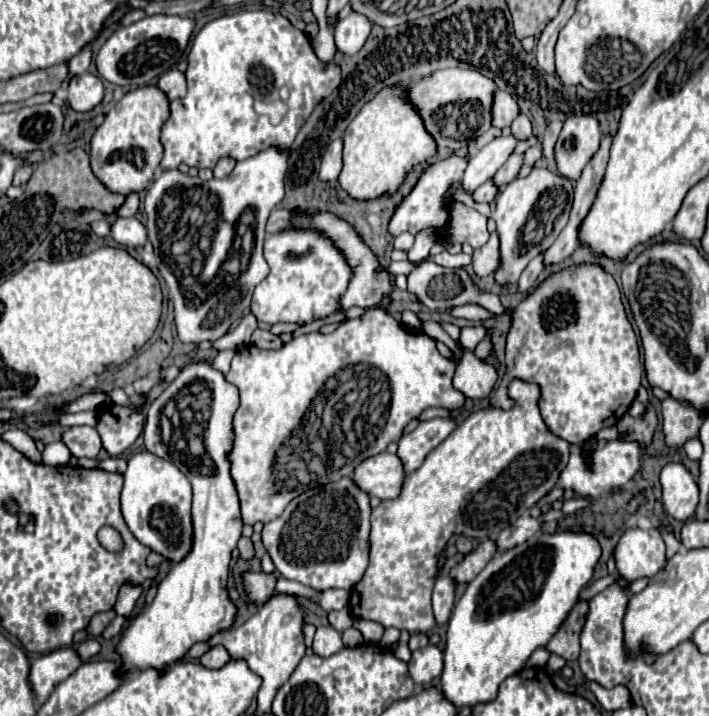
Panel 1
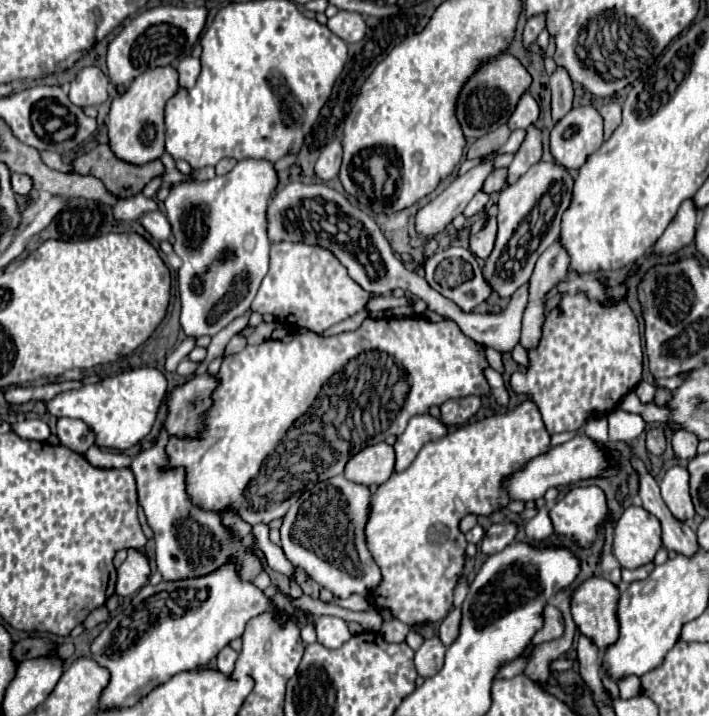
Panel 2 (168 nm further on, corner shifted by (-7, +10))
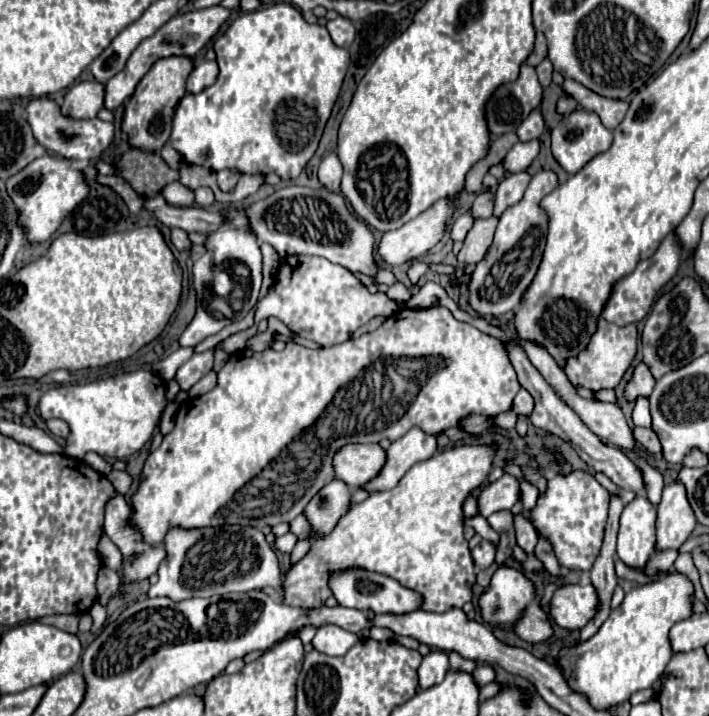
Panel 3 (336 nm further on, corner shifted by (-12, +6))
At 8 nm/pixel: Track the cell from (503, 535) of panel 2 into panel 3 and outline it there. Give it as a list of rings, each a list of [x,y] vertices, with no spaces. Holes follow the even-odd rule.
[[[482,540],[474,550],[472,550],[472,558],[480,568],[488,568],[494,564],[494,556],[496,556],[498,546],[490,540]]]

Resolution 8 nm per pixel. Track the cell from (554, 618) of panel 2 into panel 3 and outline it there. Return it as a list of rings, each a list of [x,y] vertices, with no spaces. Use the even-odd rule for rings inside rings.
[[[530,604],[524,618],[520,618],[520,622],[516,622],[514,632],[530,642],[530,644],[538,644],[538,642],[548,642],[554,634],[552,624],[550,624],[550,616],[542,610],[542,606],[538,604]]]

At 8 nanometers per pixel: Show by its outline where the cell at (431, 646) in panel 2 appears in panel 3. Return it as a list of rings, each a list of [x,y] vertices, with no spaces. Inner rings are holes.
[[[430,650],[430,654],[422,658],[422,664],[418,668],[420,688],[430,688],[436,682],[442,682],[448,668],[448,654],[444,650]]]

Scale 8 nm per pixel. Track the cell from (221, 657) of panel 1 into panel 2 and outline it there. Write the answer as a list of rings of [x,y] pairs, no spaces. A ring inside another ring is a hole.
[[[225,646],[219,656],[217,656],[217,668],[223,672],[223,674],[231,674],[233,668],[235,668],[235,660],[237,660],[237,652],[229,646]]]

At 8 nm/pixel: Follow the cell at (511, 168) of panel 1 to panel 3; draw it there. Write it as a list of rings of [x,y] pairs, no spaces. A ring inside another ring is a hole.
[[[484,190],[476,196],[472,204],[472,214],[476,218],[490,218],[494,212],[494,194],[490,190]]]

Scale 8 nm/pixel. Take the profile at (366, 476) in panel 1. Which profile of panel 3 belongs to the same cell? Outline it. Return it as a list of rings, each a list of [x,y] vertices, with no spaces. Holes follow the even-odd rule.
[[[352,444],[336,454],[336,478],[344,480],[352,490],[374,480],[386,464],[386,450],[380,444]]]

